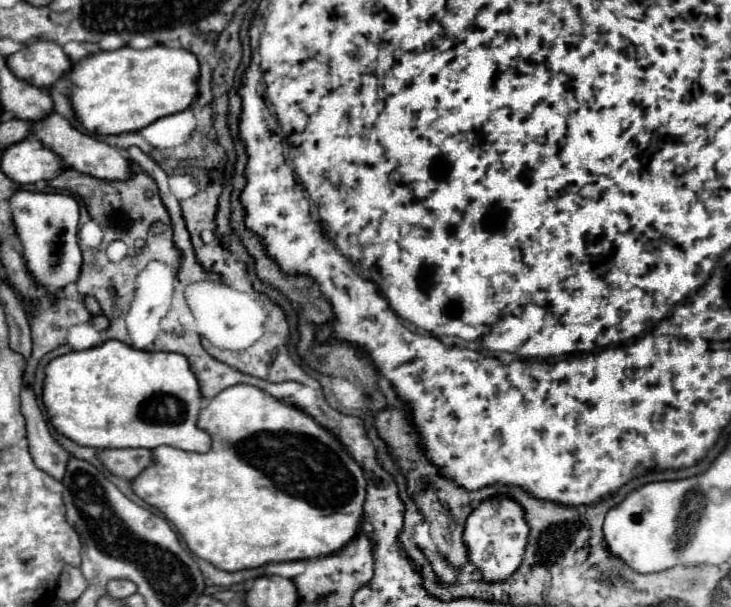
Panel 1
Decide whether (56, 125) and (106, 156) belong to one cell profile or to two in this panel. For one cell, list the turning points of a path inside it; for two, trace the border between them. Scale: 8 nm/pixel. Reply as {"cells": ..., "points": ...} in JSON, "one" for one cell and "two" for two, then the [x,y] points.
{"cells":"one","points":[[77,148]]}

